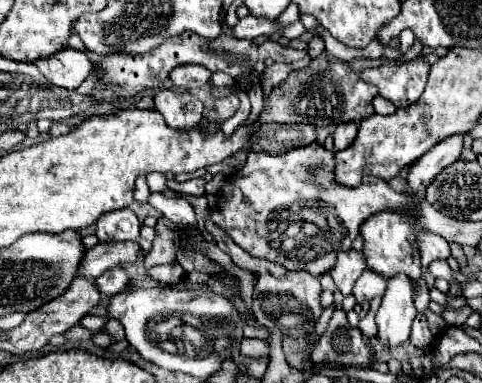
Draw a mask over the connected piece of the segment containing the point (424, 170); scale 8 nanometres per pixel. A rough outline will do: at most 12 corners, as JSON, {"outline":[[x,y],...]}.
{"outline":[[463,133],[443,139],[409,167],[409,193],[425,195],[437,171],[455,163]]}

